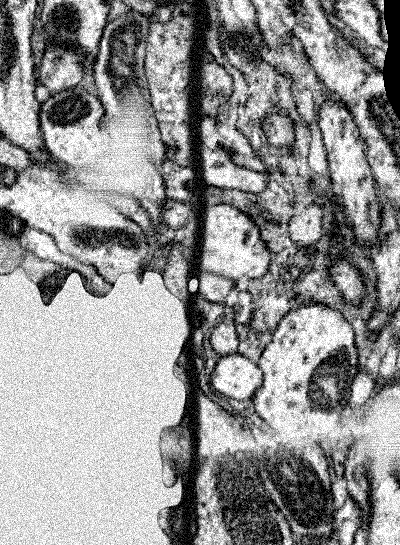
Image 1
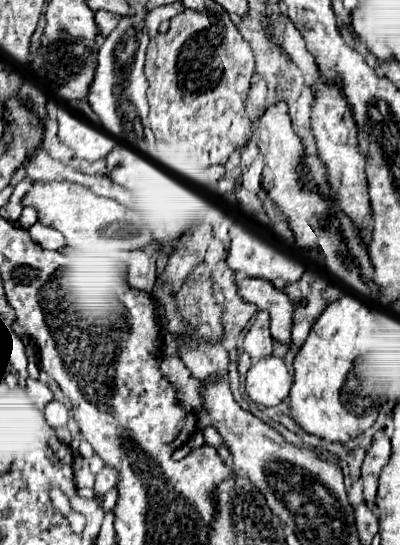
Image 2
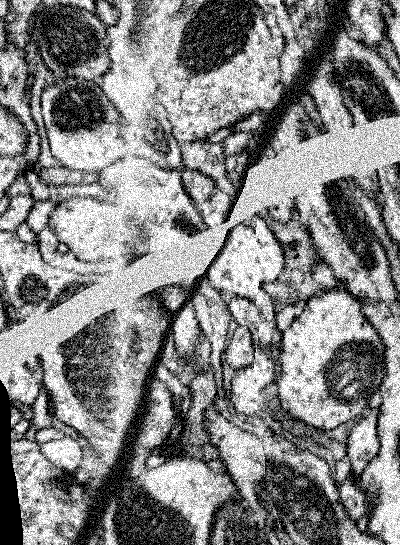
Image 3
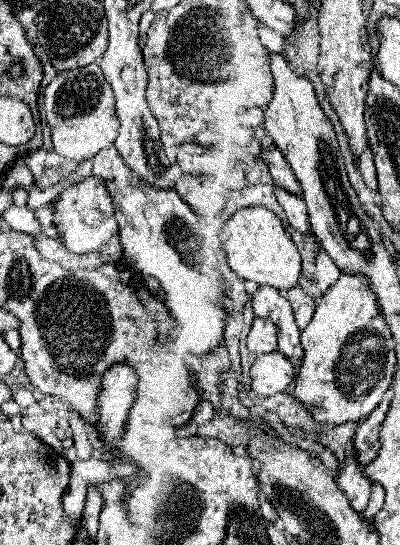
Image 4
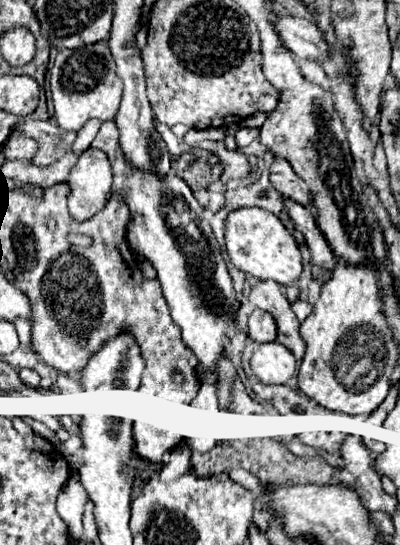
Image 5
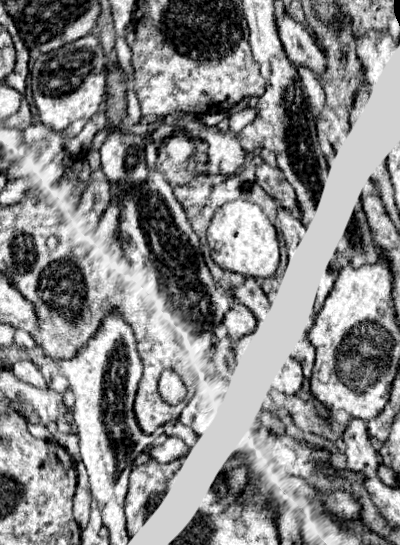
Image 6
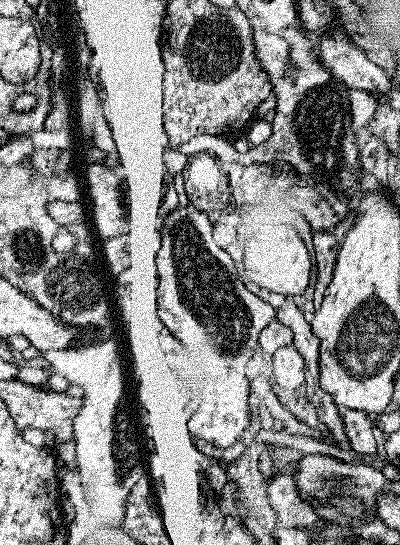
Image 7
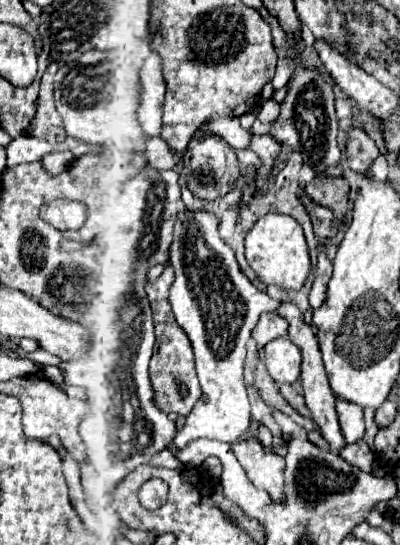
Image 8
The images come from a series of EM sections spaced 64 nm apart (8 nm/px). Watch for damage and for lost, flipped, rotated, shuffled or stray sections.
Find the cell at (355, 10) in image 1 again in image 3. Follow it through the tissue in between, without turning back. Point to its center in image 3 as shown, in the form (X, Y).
(366, 9)

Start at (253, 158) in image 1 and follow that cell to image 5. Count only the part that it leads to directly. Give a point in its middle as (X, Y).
(286, 182)

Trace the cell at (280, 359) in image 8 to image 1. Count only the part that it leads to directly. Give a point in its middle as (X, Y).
(235, 376)

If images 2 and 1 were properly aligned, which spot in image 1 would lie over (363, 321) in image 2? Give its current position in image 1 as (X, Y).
(333, 314)

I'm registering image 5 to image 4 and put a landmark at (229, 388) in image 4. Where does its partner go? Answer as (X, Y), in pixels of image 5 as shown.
(225, 382)

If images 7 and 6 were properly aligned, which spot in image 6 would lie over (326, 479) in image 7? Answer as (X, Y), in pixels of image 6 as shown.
(326, 478)

